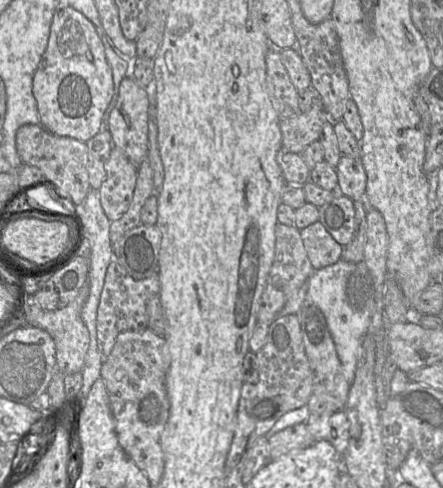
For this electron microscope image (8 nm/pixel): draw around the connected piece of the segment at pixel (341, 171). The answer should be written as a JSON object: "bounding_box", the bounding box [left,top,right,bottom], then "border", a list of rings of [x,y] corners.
{"bounding_box":[336,155,367,201],"border":[[[341,155],[336,166],[338,176],[338,193],[353,201],[365,197],[367,176],[361,159]]]}

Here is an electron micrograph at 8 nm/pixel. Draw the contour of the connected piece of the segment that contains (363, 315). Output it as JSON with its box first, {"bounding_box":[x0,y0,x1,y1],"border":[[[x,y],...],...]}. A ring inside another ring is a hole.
{"bounding_box":[278,259,374,386],"border":[[[340,259],[335,264],[315,270],[278,313],[278,318],[288,314],[298,315],[304,300],[318,307],[325,316],[343,375],[351,386],[356,374],[362,340],[368,333],[371,322],[374,295],[374,283],[366,263],[352,263]]]}

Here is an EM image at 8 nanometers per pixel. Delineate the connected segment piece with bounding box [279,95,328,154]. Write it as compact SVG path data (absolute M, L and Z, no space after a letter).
M316 95L310 110L299 112L293 117L280 118L281 149L300 154L308 145L319 139L327 118L321 100Z

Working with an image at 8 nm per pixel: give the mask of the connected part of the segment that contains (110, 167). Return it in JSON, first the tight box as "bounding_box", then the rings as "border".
{"bounding_box":[99,147,137,222],"border":[[[113,147],[105,163],[105,172],[99,188],[100,203],[105,215],[112,222],[122,217],[132,201],[137,167],[119,148]]]}

